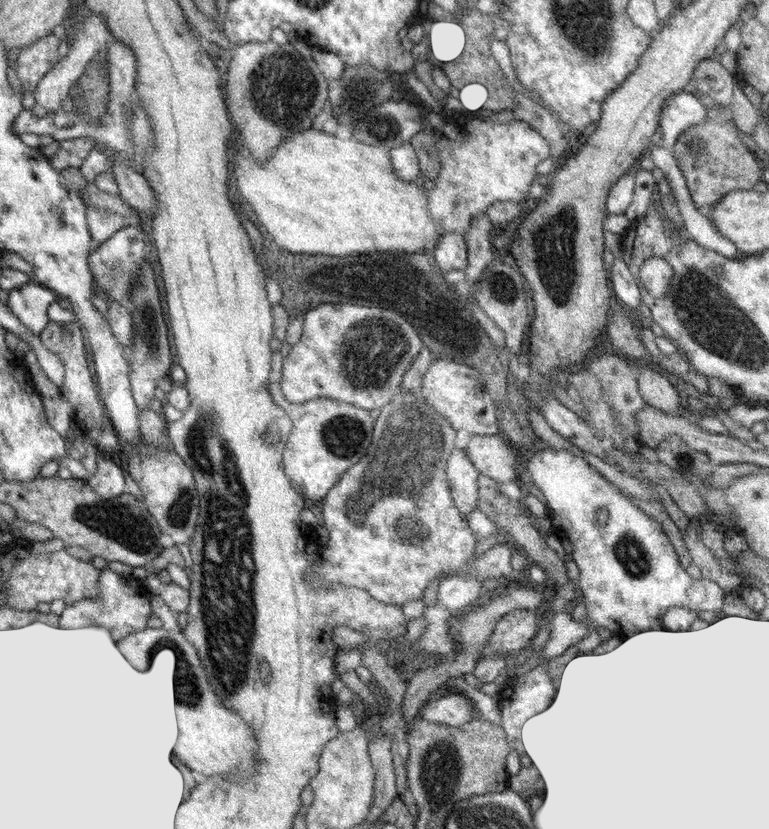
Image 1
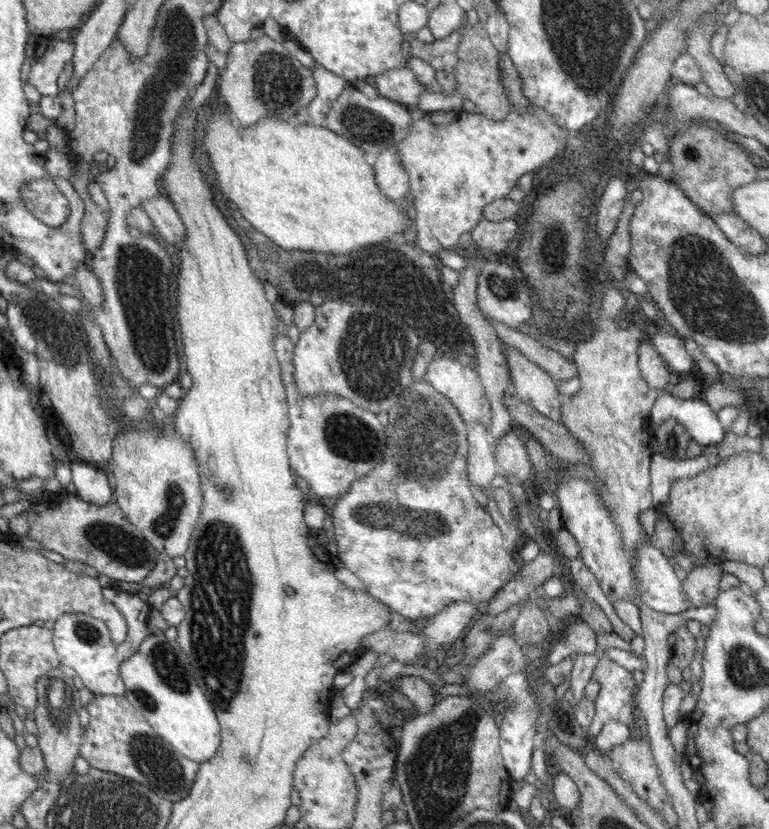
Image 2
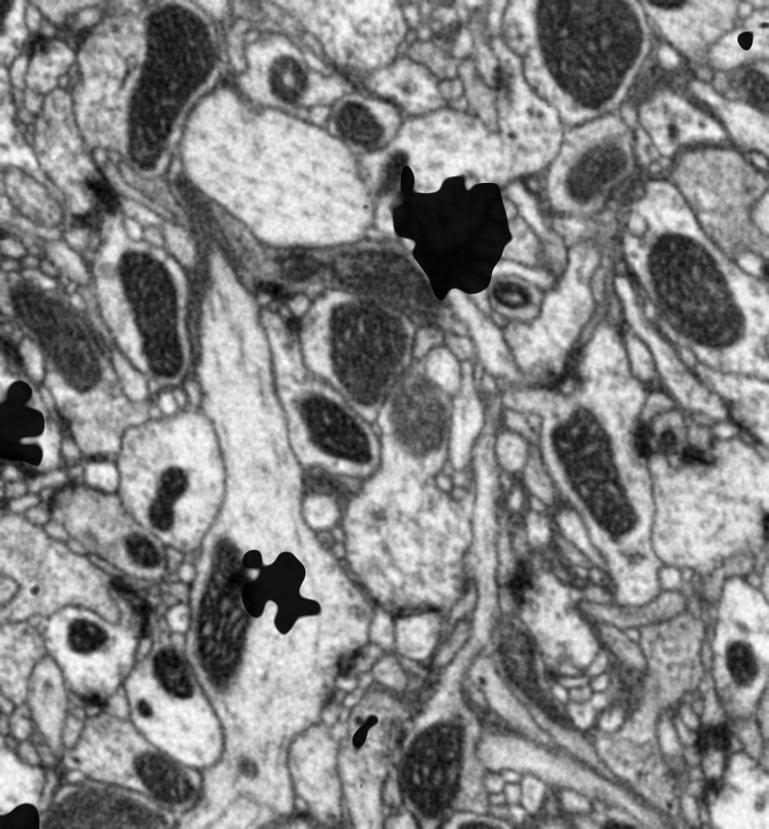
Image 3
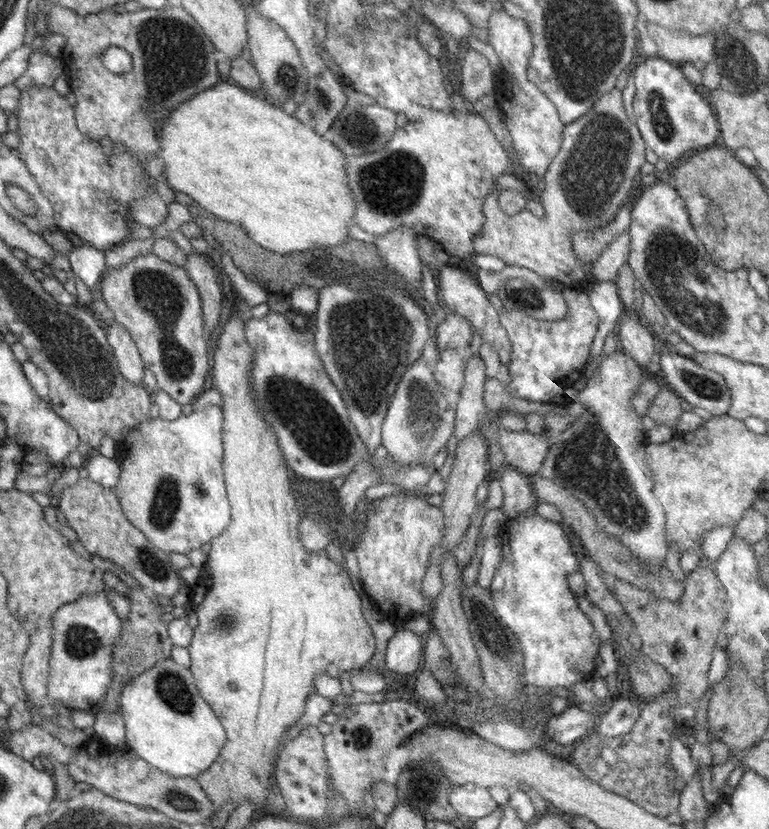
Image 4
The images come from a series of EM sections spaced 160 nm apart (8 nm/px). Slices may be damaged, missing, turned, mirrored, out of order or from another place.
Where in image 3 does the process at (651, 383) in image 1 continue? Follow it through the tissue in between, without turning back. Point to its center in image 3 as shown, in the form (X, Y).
(642, 365)

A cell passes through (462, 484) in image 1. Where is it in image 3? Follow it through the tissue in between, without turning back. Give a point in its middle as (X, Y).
(469, 412)

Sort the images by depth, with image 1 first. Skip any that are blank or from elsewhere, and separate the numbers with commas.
1, 2, 3, 4

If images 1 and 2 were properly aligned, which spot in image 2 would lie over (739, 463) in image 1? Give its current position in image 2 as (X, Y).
(729, 464)

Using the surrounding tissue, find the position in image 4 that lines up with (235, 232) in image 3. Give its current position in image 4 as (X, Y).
(236, 236)

